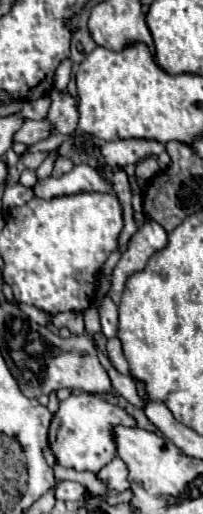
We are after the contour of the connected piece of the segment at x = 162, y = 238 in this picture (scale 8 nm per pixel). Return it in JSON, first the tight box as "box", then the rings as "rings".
{"box":[109,220,167,302],"rings":[[[145,220],[137,232],[129,238],[127,248],[117,262],[117,266],[111,272],[111,288],[109,296],[117,302],[121,296],[121,284],[125,284],[125,278],[133,272],[139,272],[145,268],[145,262],[149,256],[167,244],[167,232],[153,220]]]}

